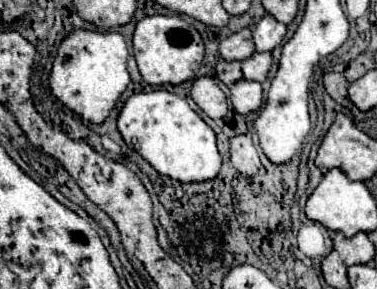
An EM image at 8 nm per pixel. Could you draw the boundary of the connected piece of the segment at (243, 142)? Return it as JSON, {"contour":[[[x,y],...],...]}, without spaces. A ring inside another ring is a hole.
{"contour":[[[250,132],[246,134],[240,134],[240,136],[234,136],[230,140],[230,160],[232,160],[232,166],[242,174],[242,176],[254,176],[260,168],[260,158],[258,158],[258,152],[252,144],[252,138],[250,138]]]}

